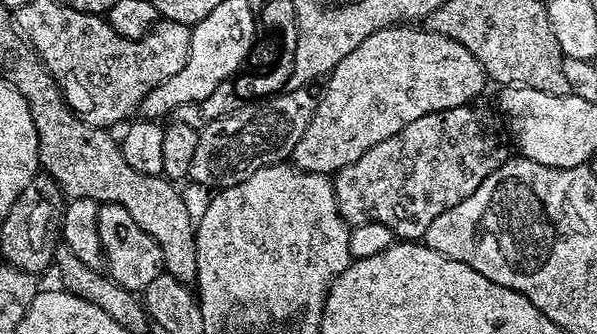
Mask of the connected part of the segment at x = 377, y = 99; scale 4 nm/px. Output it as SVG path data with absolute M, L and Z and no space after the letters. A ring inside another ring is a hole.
M395 24L382 30L371 29L336 64L325 79L326 87L316 98L314 115L308 124L306 134L300 136L300 144L296 144L292 155L293 165L304 172L333 176L344 169L352 160L360 160L368 148L376 148L380 140L388 136L396 136L400 128L408 128L408 124L420 120L420 116L428 116L432 112L444 112L448 108L460 108L475 101L474 98L488 85L486 70L464 48L464 44L456 44L448 36L440 36L436 32L419 28L414 24Z

